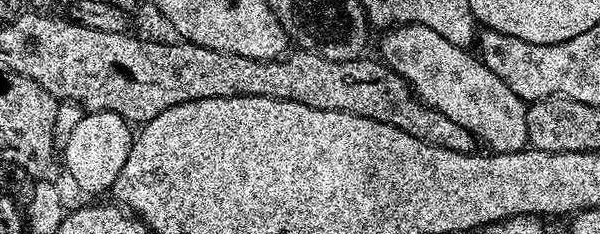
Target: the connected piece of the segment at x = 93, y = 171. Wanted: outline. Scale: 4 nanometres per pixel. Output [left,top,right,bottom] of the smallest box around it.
[62,112,134,196]

